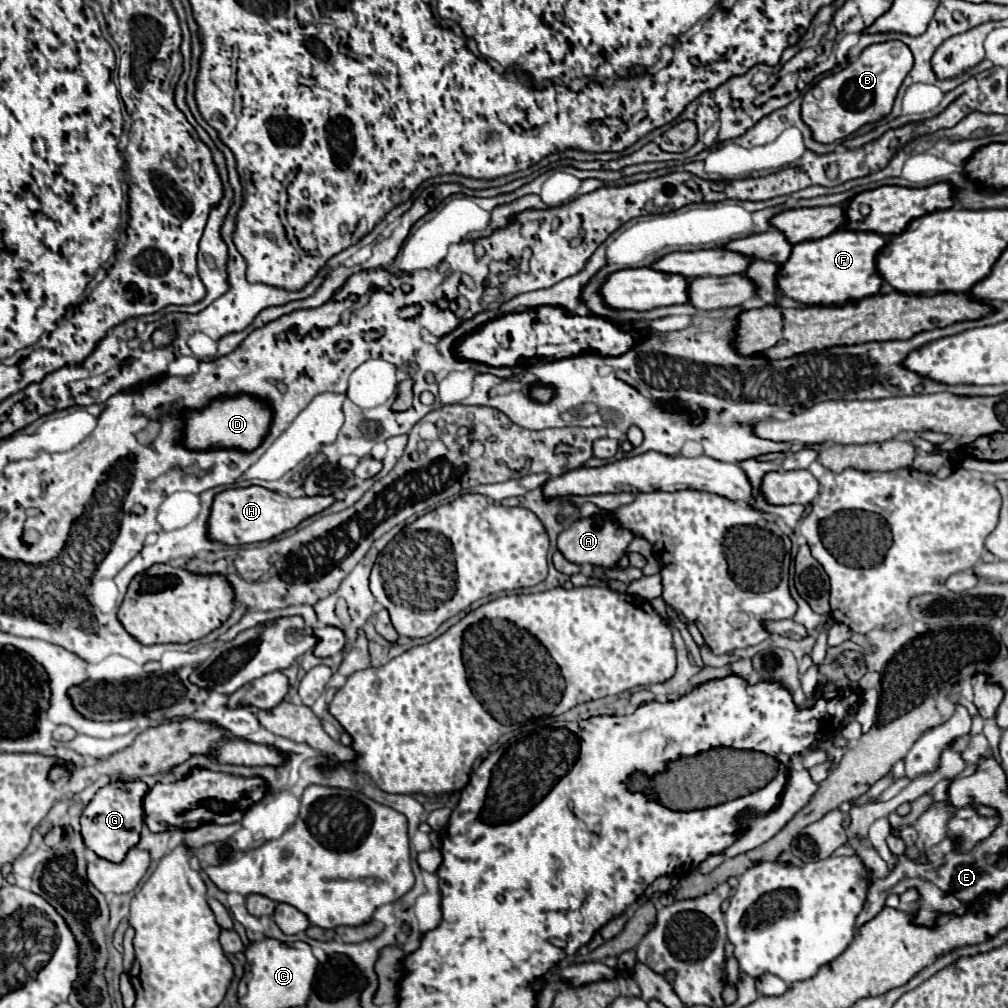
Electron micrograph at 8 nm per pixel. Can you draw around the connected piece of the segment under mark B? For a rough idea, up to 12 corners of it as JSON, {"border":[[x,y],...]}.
{"border":[[901,41],[815,83],[801,119],[819,143],[891,113],[913,67]]}

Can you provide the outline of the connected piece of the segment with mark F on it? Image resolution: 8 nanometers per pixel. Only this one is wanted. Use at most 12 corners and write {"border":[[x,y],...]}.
{"border":[[835,231],[793,253],[781,295],[841,307],[877,295],[871,231]]}

